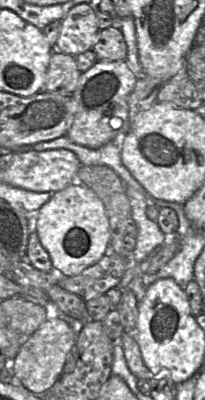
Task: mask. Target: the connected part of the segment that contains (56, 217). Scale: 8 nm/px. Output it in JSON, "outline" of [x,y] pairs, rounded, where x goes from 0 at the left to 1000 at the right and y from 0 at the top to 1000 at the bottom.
{"outline":[[[351,455],[254,483],[180,530],[180,588],[234,630],[254,665],[317,690],[371,690],[463,660],[537,610],[537,563],[512,518],[473,485],[410,460]]]}

